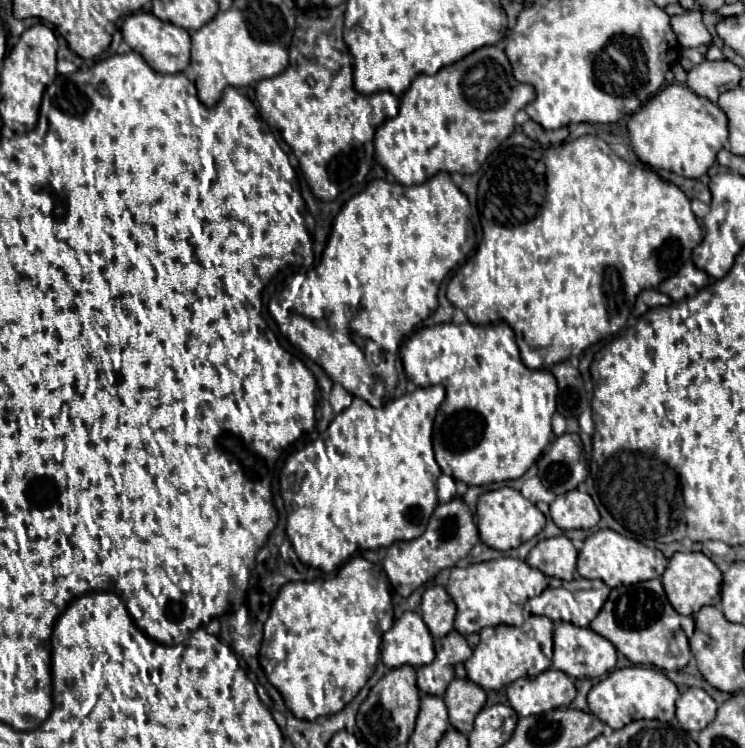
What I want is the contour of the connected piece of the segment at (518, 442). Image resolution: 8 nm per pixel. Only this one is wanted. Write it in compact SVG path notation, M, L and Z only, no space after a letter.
M493 322L487 326L437 324L415 331L400 347L400 358L409 380L417 386L441 384L447 392L441 414L435 418L433 438L445 450L445 460L453 470L453 478L467 486L493 484L521 478L541 456L551 440L551 416L557 406L557 382L547 370L531 370L521 360L515 334L509 324Z

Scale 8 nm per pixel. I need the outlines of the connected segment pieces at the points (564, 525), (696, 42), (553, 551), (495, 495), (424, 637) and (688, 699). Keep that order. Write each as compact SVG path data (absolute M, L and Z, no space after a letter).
M571 490L551 502L551 518L561 530L593 528L599 522L599 510L587 492Z
M701 12L671 16L671 26L673 26L675 34L679 34L679 44L683 48L697 48L701 44L713 46L713 38L701 22Z
M555 536L541 540L527 556L527 564L541 570L545 576L573 580L577 550L567 536Z
M497 488L491 492L485 492L479 496L477 500L477 528L479 528L479 536L483 540L483 544L495 548L495 550L511 550L517 548L519 544L531 540L535 534L539 534L539 530L543 530L545 526L545 516L543 512L527 498L523 498L523 494L519 490L513 488Z
M405 612L395 620L393 628L383 634L381 661L389 668L403 664L425 666L435 658L433 638L417 612Z
M687 688L677 700L677 720L683 730L703 730L717 712L715 700L701 688Z

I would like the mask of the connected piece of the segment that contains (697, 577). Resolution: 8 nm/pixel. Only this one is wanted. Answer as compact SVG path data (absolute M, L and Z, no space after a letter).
M677 552L677 554L673 554L667 570L661 576L661 582L667 592L669 602L675 606L675 610L679 614L695 616L703 606L707 606L707 604L717 606L719 604L721 570L703 552Z

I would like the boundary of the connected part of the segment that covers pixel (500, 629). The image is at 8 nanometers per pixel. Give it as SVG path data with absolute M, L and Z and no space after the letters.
M529 616L521 626L491 626L479 632L481 642L465 662L467 678L483 690L499 690L521 676L537 676L551 666L553 658L553 622L545 616Z

